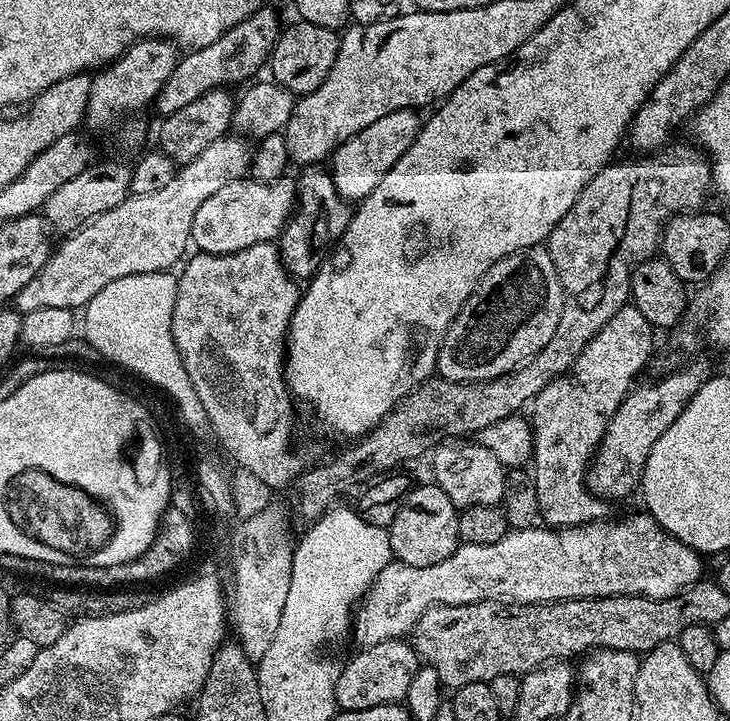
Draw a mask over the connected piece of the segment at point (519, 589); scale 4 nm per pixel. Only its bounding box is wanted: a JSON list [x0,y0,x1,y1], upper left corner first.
[354,510,705,648]

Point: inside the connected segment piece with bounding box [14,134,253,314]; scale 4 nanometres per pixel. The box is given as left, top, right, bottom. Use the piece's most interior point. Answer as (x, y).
(146, 233)

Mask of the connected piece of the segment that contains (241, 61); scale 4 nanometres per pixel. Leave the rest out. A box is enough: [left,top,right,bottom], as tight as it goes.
[154,6,282,118]

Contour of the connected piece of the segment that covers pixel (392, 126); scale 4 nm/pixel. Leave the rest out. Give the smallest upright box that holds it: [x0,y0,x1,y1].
[330,108,421,202]

